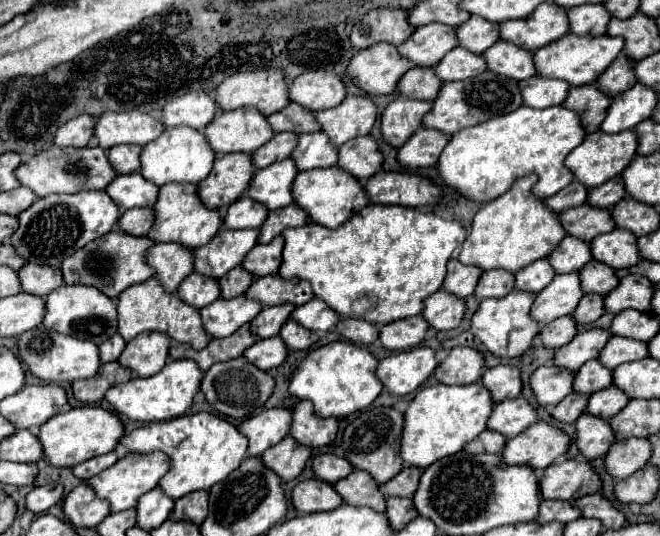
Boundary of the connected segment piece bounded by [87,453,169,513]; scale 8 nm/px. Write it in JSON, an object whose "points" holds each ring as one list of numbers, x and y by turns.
{"points":[[151,453,151,455,125,455,123,459,119,459,113,467,105,469,101,475,89,479,89,487,95,491,95,495,99,499,109,501,111,513,119,513,125,509,131,509,137,505,137,499,141,495,145,495,147,491,155,489,159,479,167,473,169,463,161,453]]}

